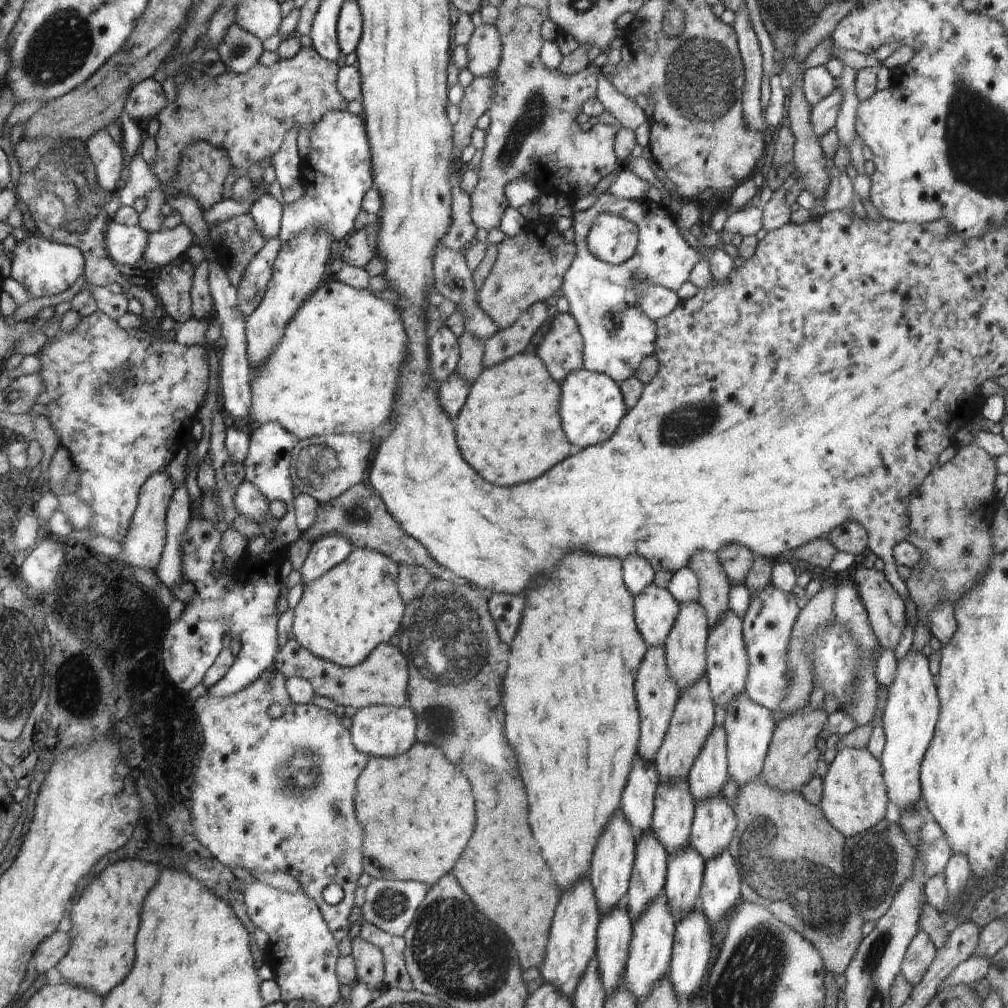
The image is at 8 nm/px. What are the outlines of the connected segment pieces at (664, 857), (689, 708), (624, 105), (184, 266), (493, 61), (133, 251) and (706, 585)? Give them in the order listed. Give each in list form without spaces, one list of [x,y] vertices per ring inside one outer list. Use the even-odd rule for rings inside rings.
[[[652,828],[650,831],[644,831],[635,845],[634,868],[623,904],[632,916],[638,918],[647,910],[647,906],[662,894],[666,886],[670,856],[665,846],[652,832]]]
[[[704,673],[699,679],[696,679],[689,687],[684,687],[679,695],[674,710],[672,711],[664,740],[655,754],[655,767],[659,774],[659,780],[668,779],[686,779],[695,762],[699,757],[700,749],[706,743],[711,734],[714,724],[714,700],[711,692],[709,678]]]
[[[602,70],[597,72],[596,94],[605,110],[610,112],[622,127],[635,131],[640,124],[647,121],[643,109],[634,99],[620,94]]]
[[[182,256],[163,267],[159,276],[159,302],[165,308],[166,316],[174,317],[180,323],[194,319],[192,284],[196,268],[188,256]]]
[[[496,25],[477,26],[467,44],[467,67],[475,77],[492,75],[499,66],[502,50],[503,41]]]
[[[113,220],[108,229],[109,253],[117,263],[136,264],[145,258],[150,237],[141,224],[133,227]]]
[[[696,551],[690,563],[699,580],[698,602],[705,608],[710,625],[715,625],[730,609],[731,583],[716,553]]]

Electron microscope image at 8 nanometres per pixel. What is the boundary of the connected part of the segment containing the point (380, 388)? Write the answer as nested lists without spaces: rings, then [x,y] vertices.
[[[330,277],[328,282],[323,284],[322,287],[317,288],[303,302],[303,305],[295,312],[295,315],[292,315],[292,320],[284,329],[279,343],[276,343],[274,352],[268,355],[267,359],[255,371],[250,373],[251,403],[249,414],[255,425],[261,425],[264,422],[278,422],[285,431],[294,435],[298,441],[311,439],[316,435],[328,436],[343,432],[358,433],[362,436],[370,434],[374,430],[374,426],[378,426],[378,424],[382,426],[382,422],[386,422],[388,416],[390,416],[390,412],[394,410],[395,394],[399,387],[399,370],[403,367],[403,362],[407,359],[407,344],[407,331],[403,327],[403,321],[396,305],[387,300],[384,301],[376,298],[366,289],[356,291],[355,288]]]

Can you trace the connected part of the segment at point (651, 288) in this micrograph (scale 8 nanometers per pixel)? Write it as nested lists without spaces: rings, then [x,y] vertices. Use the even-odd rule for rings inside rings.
[[[639,283],[636,293],[639,294],[641,311],[644,311],[644,314],[654,322],[668,316],[680,301],[676,293],[663,291],[660,285],[651,283]]]

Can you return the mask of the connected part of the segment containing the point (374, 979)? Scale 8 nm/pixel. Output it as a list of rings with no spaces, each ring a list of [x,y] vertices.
[[[360,935],[354,938],[351,947],[359,982],[364,983],[374,994],[378,994],[379,990],[384,988],[385,970],[382,951],[377,946],[362,940]]]

